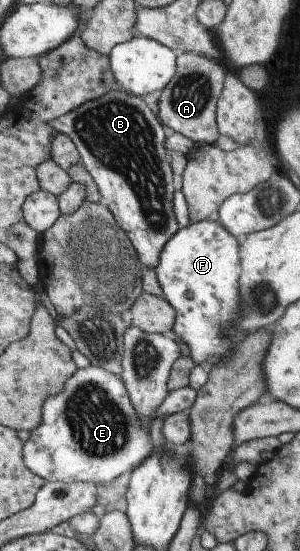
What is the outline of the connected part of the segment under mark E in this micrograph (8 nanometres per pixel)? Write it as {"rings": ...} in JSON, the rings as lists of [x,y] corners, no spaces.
{"rings":[[[92,364],[78,369],[59,395],[47,398],[42,422],[25,441],[25,461],[32,473],[47,482],[83,483],[92,481],[110,485],[126,473],[132,474],[155,448],[149,437],[149,425],[161,414],[189,412],[199,391],[191,387],[173,390],[158,407],[150,421],[142,421],[124,380]]]}

